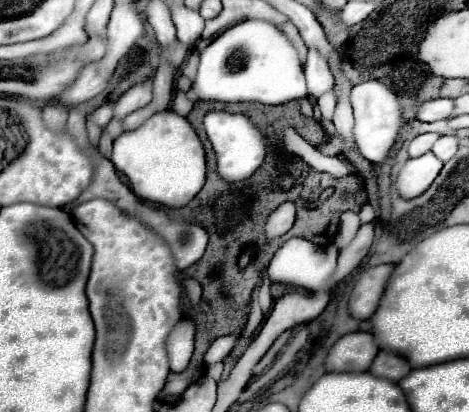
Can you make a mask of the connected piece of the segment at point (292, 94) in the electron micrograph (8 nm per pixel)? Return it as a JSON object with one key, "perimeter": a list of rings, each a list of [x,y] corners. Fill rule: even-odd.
{"perimeter":[[[245,20],[219,34],[203,52],[191,84],[195,100],[285,104],[307,96],[303,66],[287,36],[263,20]]]}

